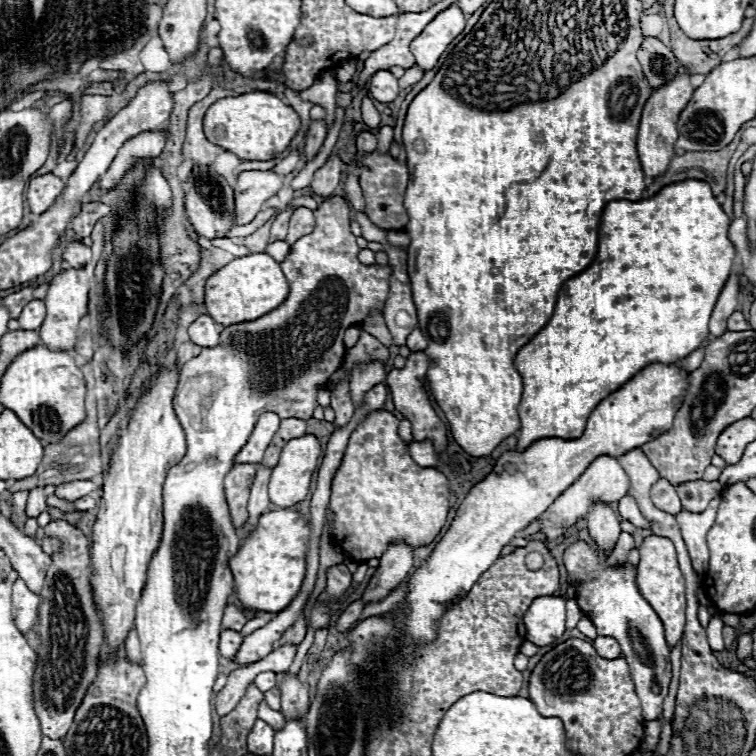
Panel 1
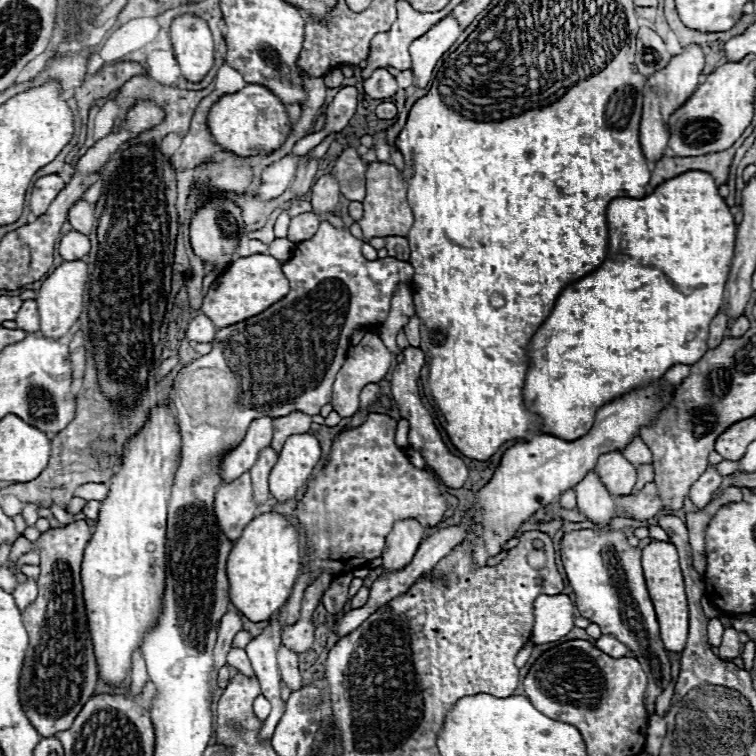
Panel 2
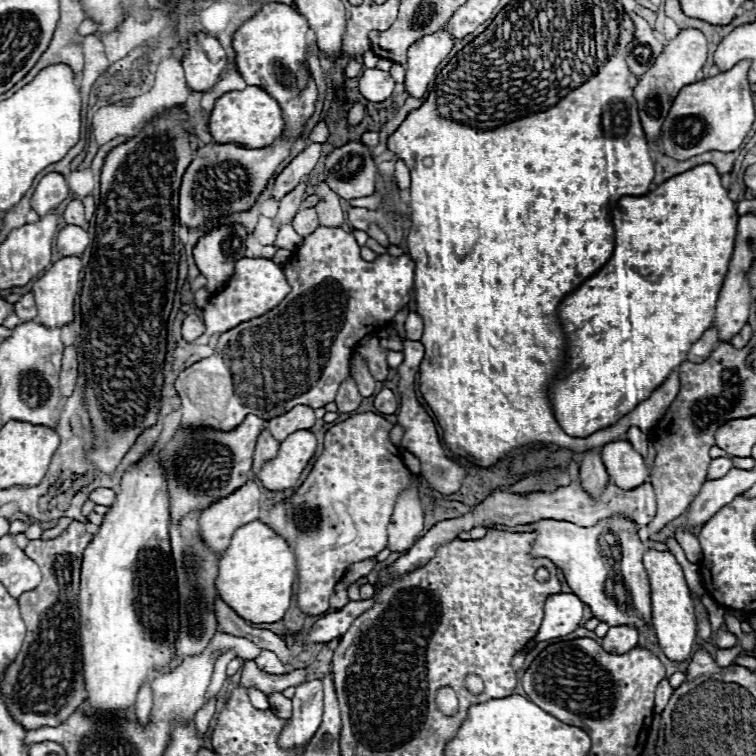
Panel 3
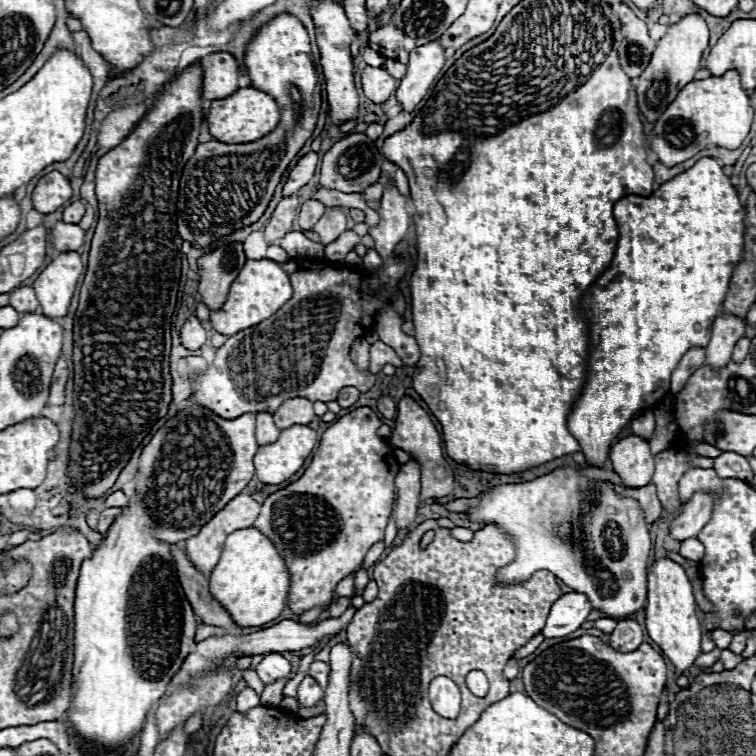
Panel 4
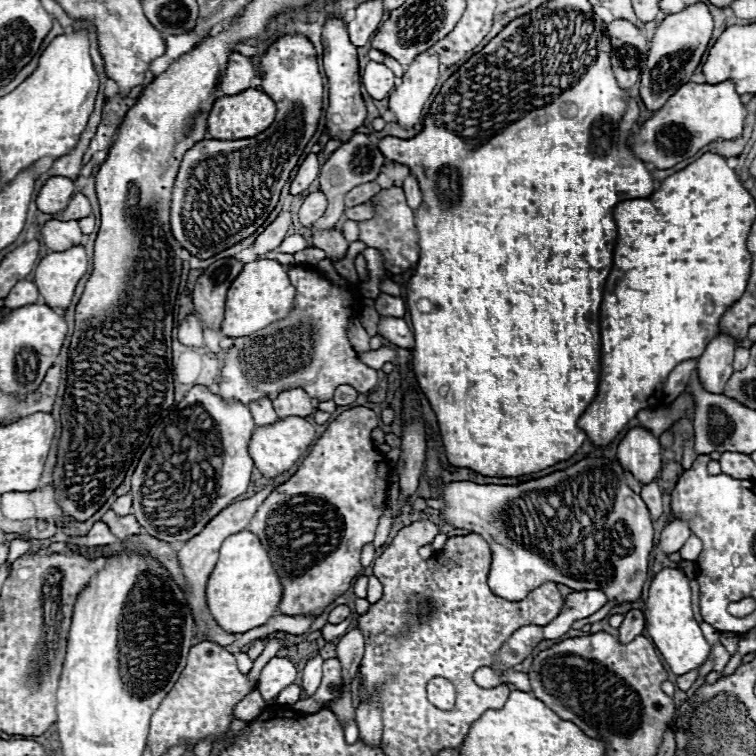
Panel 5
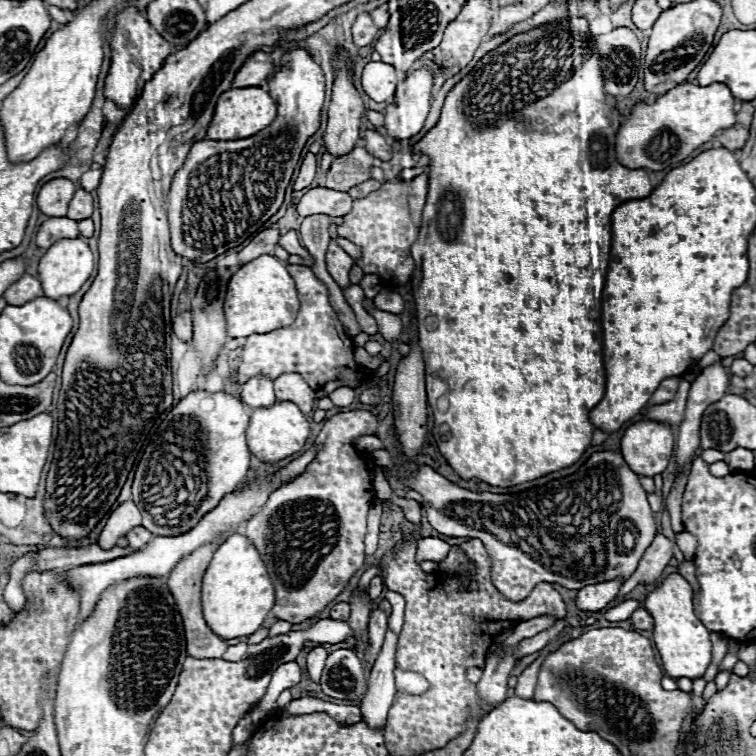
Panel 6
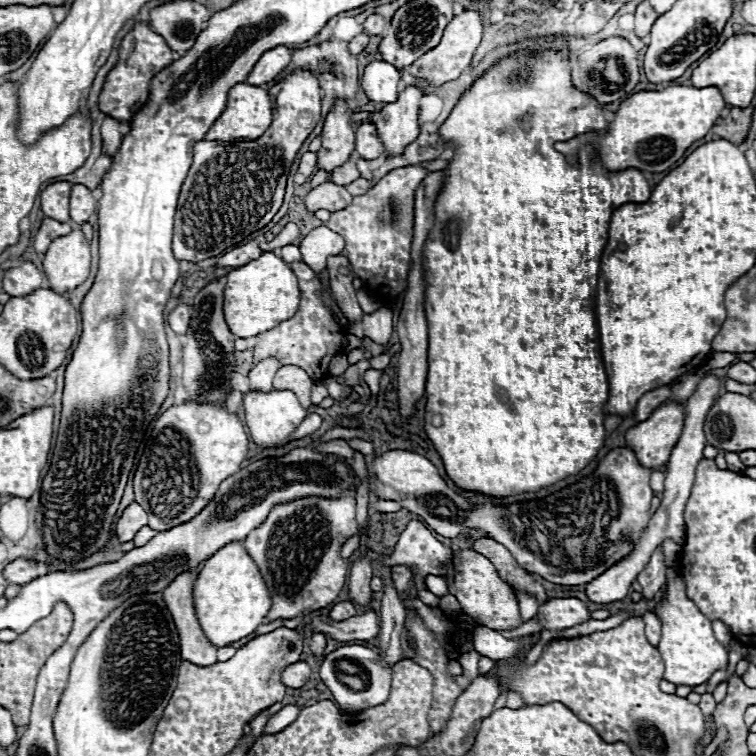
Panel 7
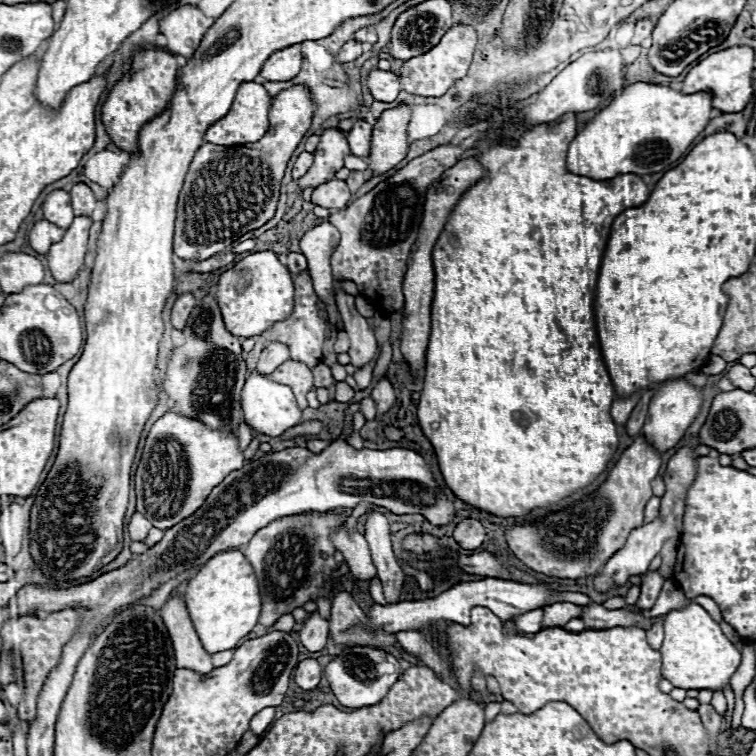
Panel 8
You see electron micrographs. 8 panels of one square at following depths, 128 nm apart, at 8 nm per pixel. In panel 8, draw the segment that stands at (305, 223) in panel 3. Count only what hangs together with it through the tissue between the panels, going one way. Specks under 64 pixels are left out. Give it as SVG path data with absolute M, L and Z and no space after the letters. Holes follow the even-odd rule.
M330 180L318 188L314 188L312 192L312 202L316 206L322 206L322 208L330 208L330 210L342 210L346 208L350 200L350 190L346 186L344 180Z

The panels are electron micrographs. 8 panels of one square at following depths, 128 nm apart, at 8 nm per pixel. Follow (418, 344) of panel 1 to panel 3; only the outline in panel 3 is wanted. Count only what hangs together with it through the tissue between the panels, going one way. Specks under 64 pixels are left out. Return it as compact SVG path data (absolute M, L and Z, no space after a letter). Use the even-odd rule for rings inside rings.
M410 312L408 318L406 318L406 324L404 324L404 330L406 330L408 340L420 340L420 336L422 336L422 318L416 312Z

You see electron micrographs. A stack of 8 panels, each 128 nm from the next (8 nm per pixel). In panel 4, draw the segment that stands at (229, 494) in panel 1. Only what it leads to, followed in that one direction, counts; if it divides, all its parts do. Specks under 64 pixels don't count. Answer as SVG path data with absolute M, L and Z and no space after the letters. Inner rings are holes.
M238 494L234 500L230 500L230 504L226 504L226 508L222 508L222 512L218 512L210 522L206 522L202 526L202 530L188 538L184 542L184 552L188 556L188 560L194 564L194 568L202 574L208 574L214 570L214 566L218 564L220 560L220 554L222 554L222 548L224 548L224 540L230 532L236 532L236 530L242 530L242 528L252 528L254 520L258 518L258 512L260 512L260 502L256 502L254 498L250 498L248 494Z

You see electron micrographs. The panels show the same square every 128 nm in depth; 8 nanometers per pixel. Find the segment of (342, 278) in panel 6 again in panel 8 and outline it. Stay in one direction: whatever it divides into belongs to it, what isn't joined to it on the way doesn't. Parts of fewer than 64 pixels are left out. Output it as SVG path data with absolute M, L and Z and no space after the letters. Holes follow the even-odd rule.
M336 290L336 304L340 310L340 316L344 320L344 330L350 340L350 364L356 368L364 368L374 360L378 342L374 332L370 330L370 324L364 316L360 316L354 308L354 296L344 294L342 290Z

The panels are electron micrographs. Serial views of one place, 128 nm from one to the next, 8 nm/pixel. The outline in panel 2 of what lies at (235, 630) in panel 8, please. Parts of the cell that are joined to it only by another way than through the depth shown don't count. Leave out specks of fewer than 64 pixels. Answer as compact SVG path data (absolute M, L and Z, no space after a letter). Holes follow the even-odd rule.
M260 514L250 520L240 538L234 540L226 562L230 602L252 622L270 620L290 598L292 586L300 574L300 540L298 528L286 516Z

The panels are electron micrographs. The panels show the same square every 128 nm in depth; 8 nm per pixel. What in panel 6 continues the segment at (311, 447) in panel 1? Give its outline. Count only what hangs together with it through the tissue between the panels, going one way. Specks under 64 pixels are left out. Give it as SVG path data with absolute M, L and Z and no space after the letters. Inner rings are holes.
M274 402L268 408L254 408L250 414L250 424L246 430L248 446L262 462L280 462L282 458L298 452L310 434L310 424L304 412L294 402Z

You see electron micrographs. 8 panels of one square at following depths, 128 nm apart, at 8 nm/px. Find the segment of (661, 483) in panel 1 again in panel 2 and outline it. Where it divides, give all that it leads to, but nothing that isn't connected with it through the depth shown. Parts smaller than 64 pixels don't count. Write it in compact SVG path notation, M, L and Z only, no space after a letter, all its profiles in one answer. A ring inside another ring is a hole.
M646 484L642 490L628 496L616 496L614 504L616 504L616 514L624 514L632 520L642 520L642 522L654 518L662 508L656 484Z

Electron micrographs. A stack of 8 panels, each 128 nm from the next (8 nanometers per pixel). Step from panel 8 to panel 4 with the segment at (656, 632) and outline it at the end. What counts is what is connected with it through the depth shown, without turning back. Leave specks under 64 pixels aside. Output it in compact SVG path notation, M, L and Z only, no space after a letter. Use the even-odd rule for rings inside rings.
M620 620L616 630L610 634L610 646L618 648L620 652L630 652L642 644L642 628L636 620Z

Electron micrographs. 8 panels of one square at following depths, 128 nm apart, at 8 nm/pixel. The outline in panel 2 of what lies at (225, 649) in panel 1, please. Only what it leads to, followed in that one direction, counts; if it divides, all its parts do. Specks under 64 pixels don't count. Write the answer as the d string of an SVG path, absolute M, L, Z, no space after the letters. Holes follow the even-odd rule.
M232 648L232 650L228 652L228 664L236 668L245 676L254 676L254 669L244 650L236 650L236 648Z

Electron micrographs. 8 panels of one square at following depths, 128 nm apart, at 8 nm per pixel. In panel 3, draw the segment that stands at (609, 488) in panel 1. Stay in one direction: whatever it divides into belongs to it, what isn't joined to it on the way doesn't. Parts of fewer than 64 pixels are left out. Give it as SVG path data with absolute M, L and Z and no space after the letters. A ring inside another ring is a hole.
M626 440L608 442L602 448L602 460L614 484L622 490L638 488L648 480L648 466L644 458Z

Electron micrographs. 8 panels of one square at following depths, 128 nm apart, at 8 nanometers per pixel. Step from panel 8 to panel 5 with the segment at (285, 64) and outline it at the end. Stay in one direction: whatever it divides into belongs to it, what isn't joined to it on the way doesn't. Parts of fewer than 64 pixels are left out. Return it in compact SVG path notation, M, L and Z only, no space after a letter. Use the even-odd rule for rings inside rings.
M234 52L228 60L226 74L220 80L220 92L224 96L232 96L242 90L248 90L252 78L256 78L256 76L258 76L258 70L256 70L252 58Z

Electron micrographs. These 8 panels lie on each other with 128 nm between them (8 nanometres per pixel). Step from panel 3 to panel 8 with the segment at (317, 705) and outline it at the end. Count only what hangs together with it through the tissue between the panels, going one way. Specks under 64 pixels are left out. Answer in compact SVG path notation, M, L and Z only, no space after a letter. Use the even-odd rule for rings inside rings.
M312 612L304 622L302 622L302 628L300 628L300 642L310 650L310 652L318 652L326 646L326 640L328 640L328 632L330 632L330 622L328 618L322 618L316 612Z

